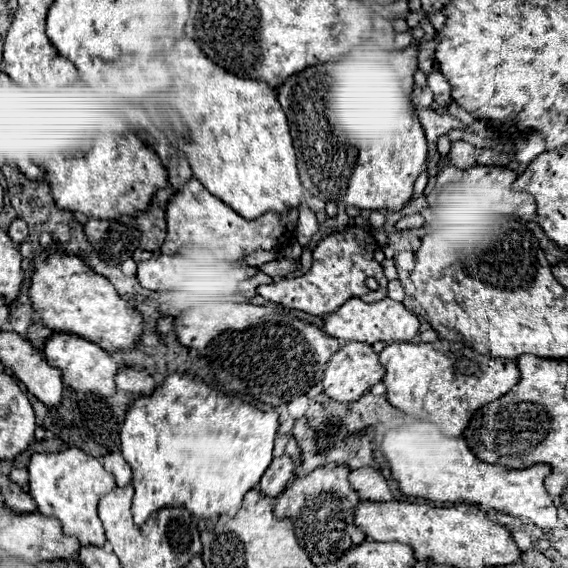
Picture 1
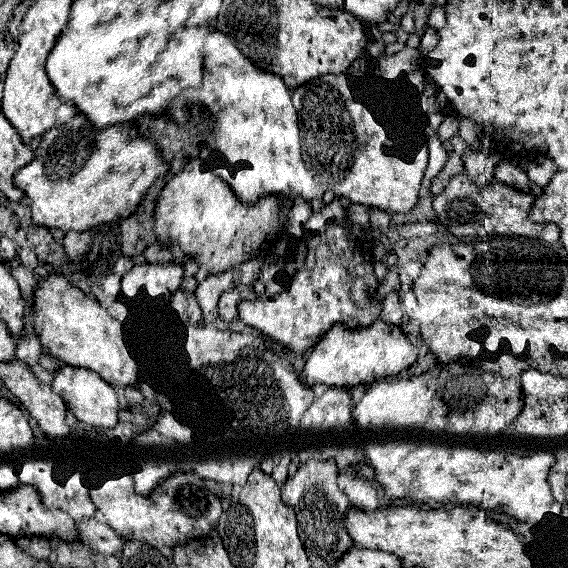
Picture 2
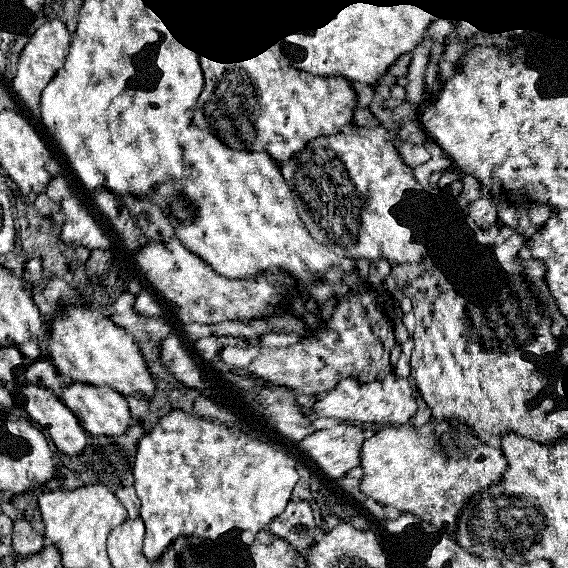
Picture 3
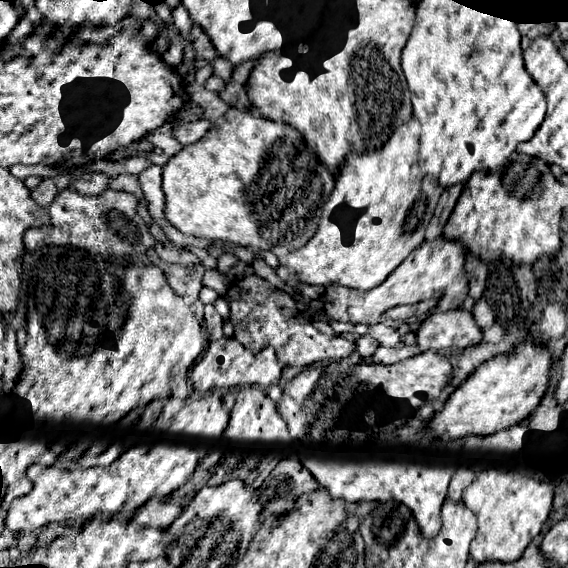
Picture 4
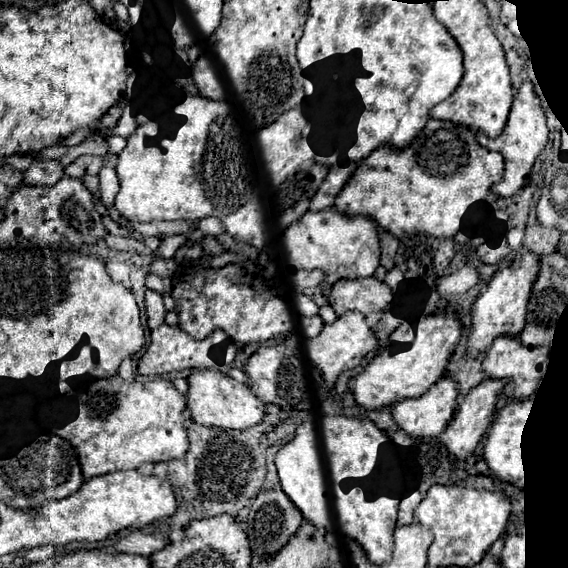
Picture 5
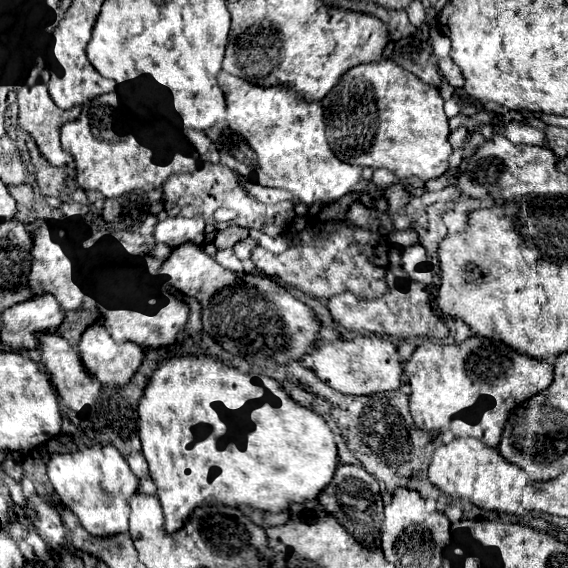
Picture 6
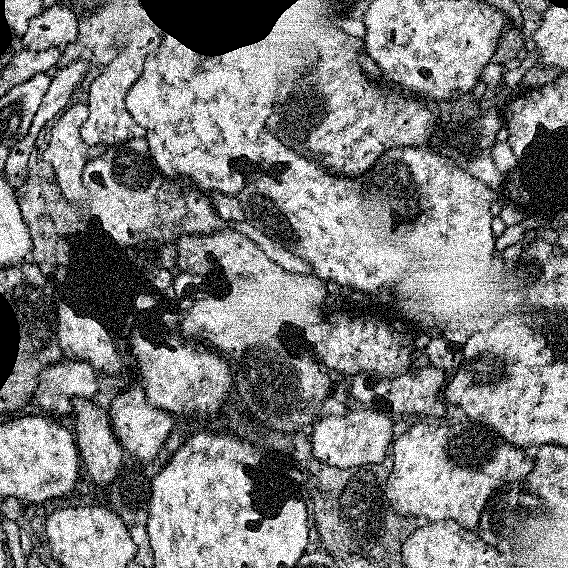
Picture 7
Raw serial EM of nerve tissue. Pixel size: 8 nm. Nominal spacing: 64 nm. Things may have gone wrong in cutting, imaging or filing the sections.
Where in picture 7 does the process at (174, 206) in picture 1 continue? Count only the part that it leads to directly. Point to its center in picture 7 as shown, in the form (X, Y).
(229, 253)

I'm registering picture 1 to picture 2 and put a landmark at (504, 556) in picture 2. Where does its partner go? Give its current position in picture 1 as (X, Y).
(500, 552)

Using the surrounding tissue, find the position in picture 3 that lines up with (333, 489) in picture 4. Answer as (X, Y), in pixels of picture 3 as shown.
(249, 537)

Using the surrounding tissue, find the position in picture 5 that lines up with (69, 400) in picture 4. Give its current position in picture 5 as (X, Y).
(13, 358)

